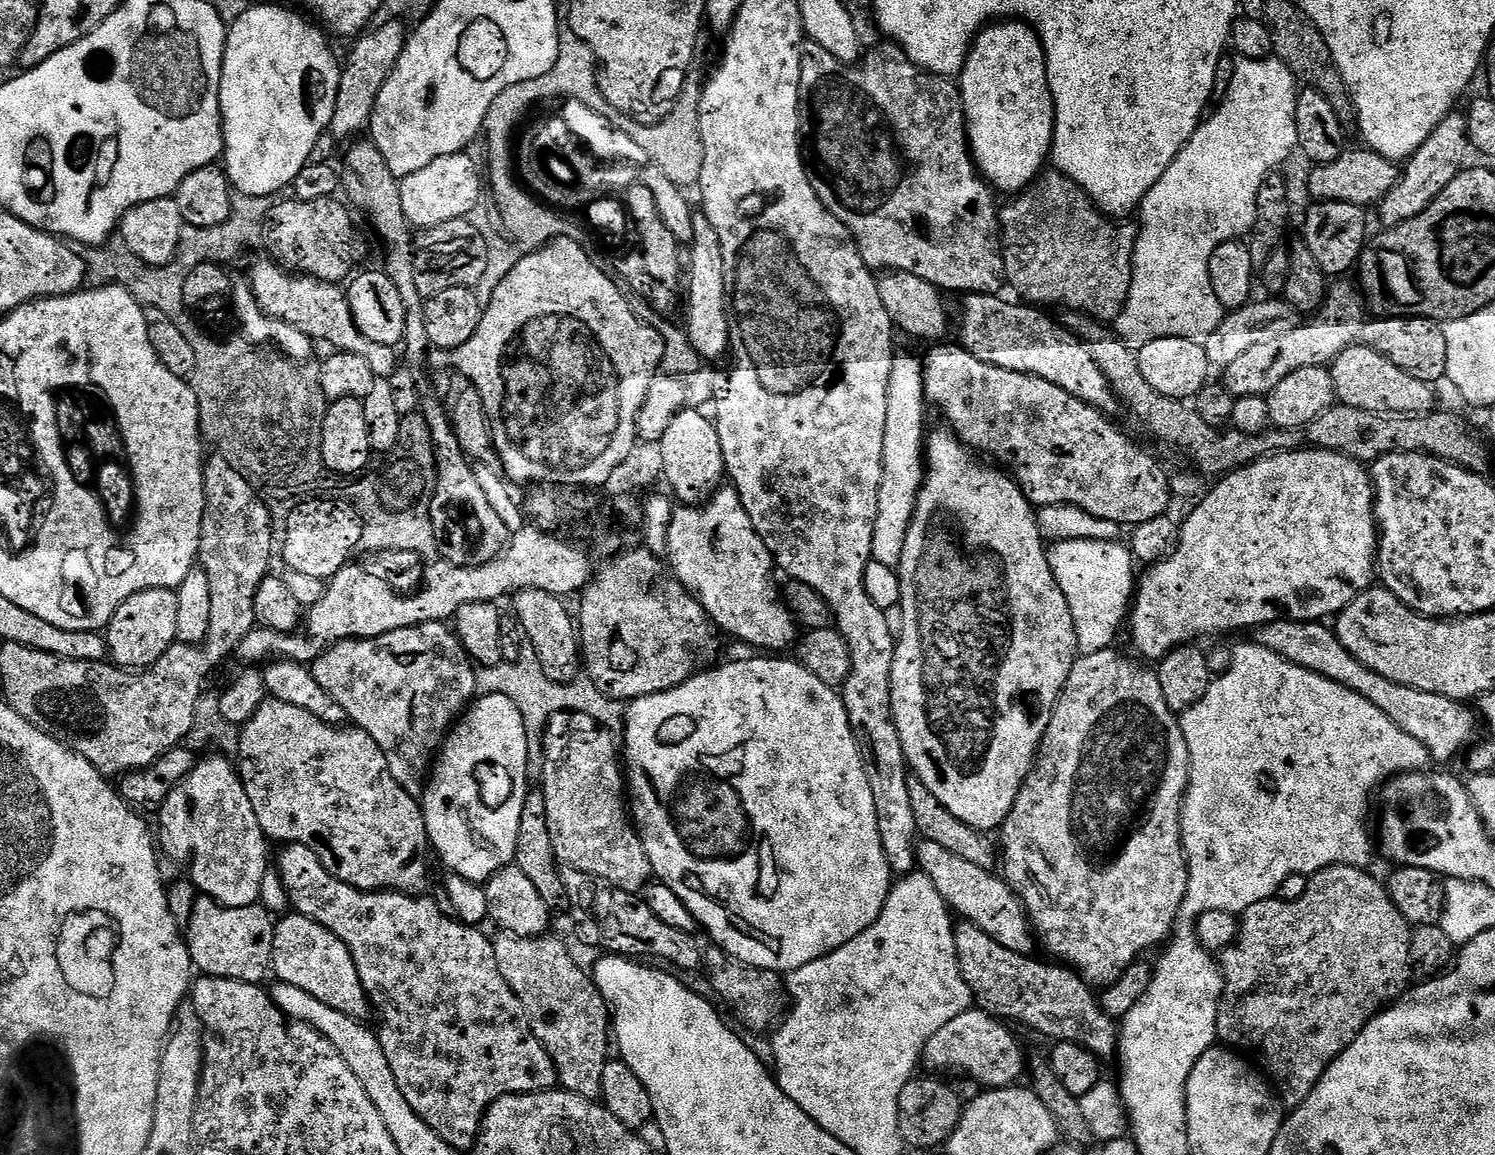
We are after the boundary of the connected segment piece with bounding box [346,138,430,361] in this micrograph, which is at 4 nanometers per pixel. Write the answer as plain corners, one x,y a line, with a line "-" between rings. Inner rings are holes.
360,138
351,145
348,152
348,172
352,177
346,180
346,188
352,191
351,203
368,212
380,240
384,243
383,271
387,272
390,282
398,286
398,294
402,294
402,306
406,306
406,330
402,348
408,351
412,360
422,361
429,355
427,326
428,319
424,313
426,297
421,294
416,285
416,246
414,243
414,229
409,224
406,214
402,210
402,194
400,180
386,166
386,158
382,158
382,150
373,144
371,139

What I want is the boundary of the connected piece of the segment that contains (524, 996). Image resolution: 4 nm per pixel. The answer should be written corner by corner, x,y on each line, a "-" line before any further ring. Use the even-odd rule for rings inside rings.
506,931
499,935
492,940
498,970
502,970
502,978
506,978
510,990
522,1002
532,1023
532,1033
550,1054
559,1087
599,1101
602,1072
610,1059
610,1009
595,979
580,967
559,935
516,936

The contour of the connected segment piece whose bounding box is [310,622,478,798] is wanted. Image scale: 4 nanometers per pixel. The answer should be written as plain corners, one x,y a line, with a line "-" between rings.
444,622
419,624
402,630
394,630
390,634
382,634
373,640
343,640
340,644
334,645
330,651
323,652
310,665
310,671
313,678
318,682
318,686
322,686
322,690
326,690
328,697
334,702
338,702
338,706
342,706
342,710
346,710
348,720
355,727
360,728
366,734
370,734
370,738
374,738
374,742
378,742
382,754
386,754
386,766
390,770
390,774
394,774
394,782
398,782
398,786
402,786
402,790
406,790
417,798
423,797
426,781
430,776
430,765
437,759
450,729
455,725
461,713
473,703
474,697
478,692
476,687
476,668
473,661
468,659
467,652
460,645
460,637

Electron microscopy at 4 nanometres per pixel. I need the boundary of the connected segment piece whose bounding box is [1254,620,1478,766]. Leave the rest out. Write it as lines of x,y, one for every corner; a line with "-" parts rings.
1319,620
1270,622
1255,629
1254,642
1258,646
1264,646
1266,650
1274,650
1274,654
1286,658
1294,666
1302,666
1306,670
1322,674
1354,690
1356,694
1362,694
1368,702
1374,702
1374,706
1378,706
1399,728
1406,730
1410,738
1418,738
1418,742
1426,746
1429,757
1435,763
1436,760
1440,763
1437,765
1448,766
1460,751
1463,753
1477,739
1478,716
1473,709
1473,713
1468,709
1471,707
1467,703
1390,682
1390,678
1362,666
1362,662
1358,662
1358,658
1354,658
1354,654
1350,654
1350,650
1342,646
1335,631
1327,623

